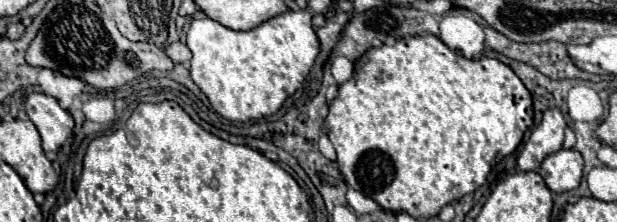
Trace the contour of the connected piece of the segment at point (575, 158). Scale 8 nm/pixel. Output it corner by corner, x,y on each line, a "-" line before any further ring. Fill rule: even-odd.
558,150
544,158
540,176
552,192
566,192
578,188
582,180
582,156
578,150

